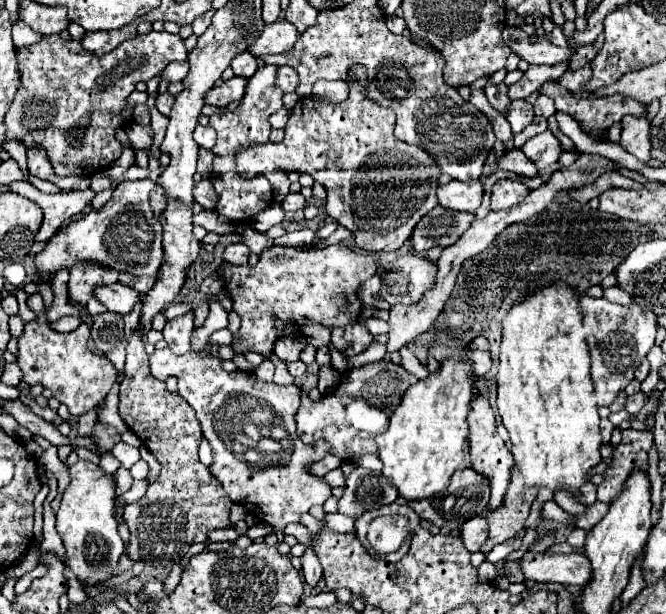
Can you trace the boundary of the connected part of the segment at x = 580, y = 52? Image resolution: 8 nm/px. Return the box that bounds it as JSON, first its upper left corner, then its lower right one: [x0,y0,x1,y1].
[567,46,595,72]

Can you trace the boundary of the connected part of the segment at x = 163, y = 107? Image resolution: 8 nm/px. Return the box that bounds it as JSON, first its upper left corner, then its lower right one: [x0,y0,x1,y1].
[155,92,175,116]

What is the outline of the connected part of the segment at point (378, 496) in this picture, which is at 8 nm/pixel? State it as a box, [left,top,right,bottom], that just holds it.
[337,466,397,518]

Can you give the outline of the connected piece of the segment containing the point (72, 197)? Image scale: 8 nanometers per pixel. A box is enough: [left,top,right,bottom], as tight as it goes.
[9,182,95,240]

